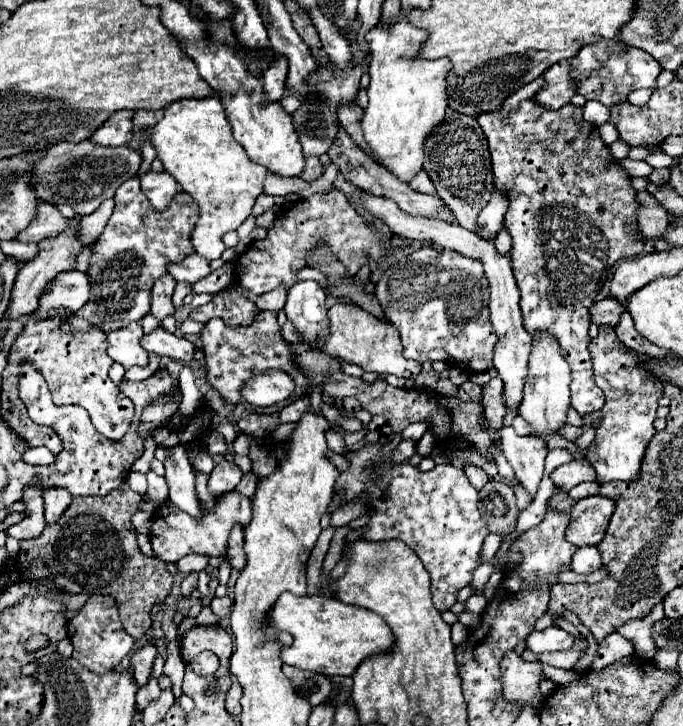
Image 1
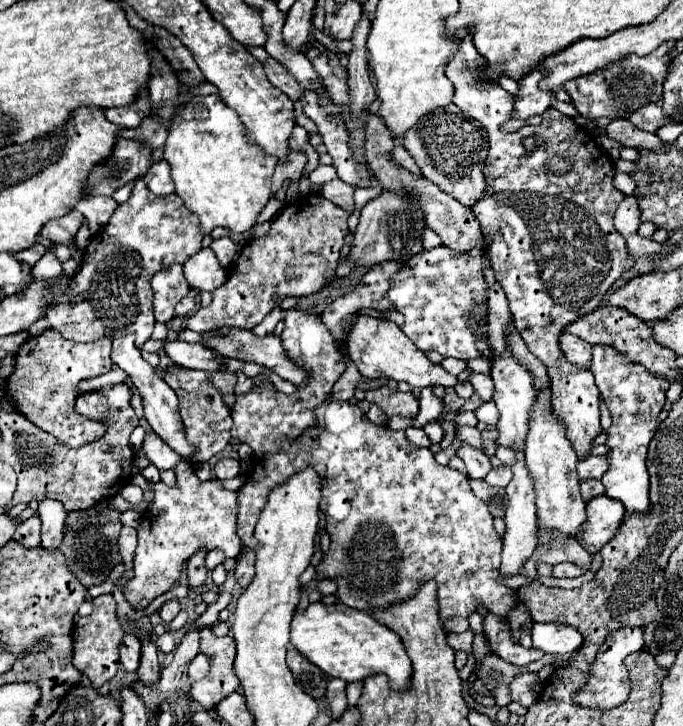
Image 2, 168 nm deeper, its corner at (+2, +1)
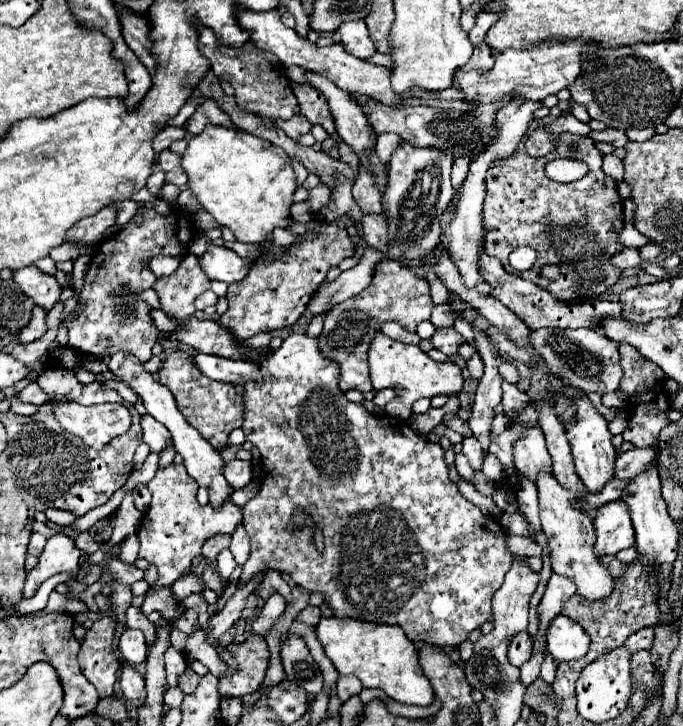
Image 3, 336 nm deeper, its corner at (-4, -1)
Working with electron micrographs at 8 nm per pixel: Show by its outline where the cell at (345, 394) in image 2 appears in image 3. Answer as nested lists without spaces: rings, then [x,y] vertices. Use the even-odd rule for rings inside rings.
[[[380,261],[376,265],[376,271],[372,275],[372,285],[368,285],[362,293],[356,297],[350,297],[348,301],[336,305],[332,311],[324,317],[324,329],[318,337],[318,349],[322,355],[330,361],[336,361],[340,365],[340,389],[358,389],[362,393],[372,391],[370,375],[368,375],[368,347],[374,337],[352,337],[352,329],[362,335],[372,335],[380,329],[386,321],[400,323],[406,331],[414,333],[418,323],[430,319],[432,313],[432,297],[430,287],[426,281],[420,281],[412,271],[400,261]]]

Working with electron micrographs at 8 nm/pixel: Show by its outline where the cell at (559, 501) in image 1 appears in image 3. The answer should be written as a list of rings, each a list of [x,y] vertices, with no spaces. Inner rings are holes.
[[[542,473],[538,477],[538,497],[540,497],[540,519],[544,533],[550,543],[550,559],[552,559],[552,571],[560,573],[576,583],[576,593],[582,595],[588,601],[602,601],[614,591],[614,577],[610,575],[608,567],[600,563],[600,559],[594,555],[594,543],[596,533],[592,519],[572,507],[574,497],[564,489],[554,475]]]

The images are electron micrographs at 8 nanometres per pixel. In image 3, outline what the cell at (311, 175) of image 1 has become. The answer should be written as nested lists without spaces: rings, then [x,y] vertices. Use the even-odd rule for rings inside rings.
[[[300,113],[294,115],[294,117],[290,117],[290,119],[286,119],[286,121],[284,119],[278,119],[276,125],[280,129],[284,129],[290,139],[300,139],[302,135],[310,133],[310,129],[312,129],[312,125],[308,123],[308,119],[304,115],[300,115]]]

